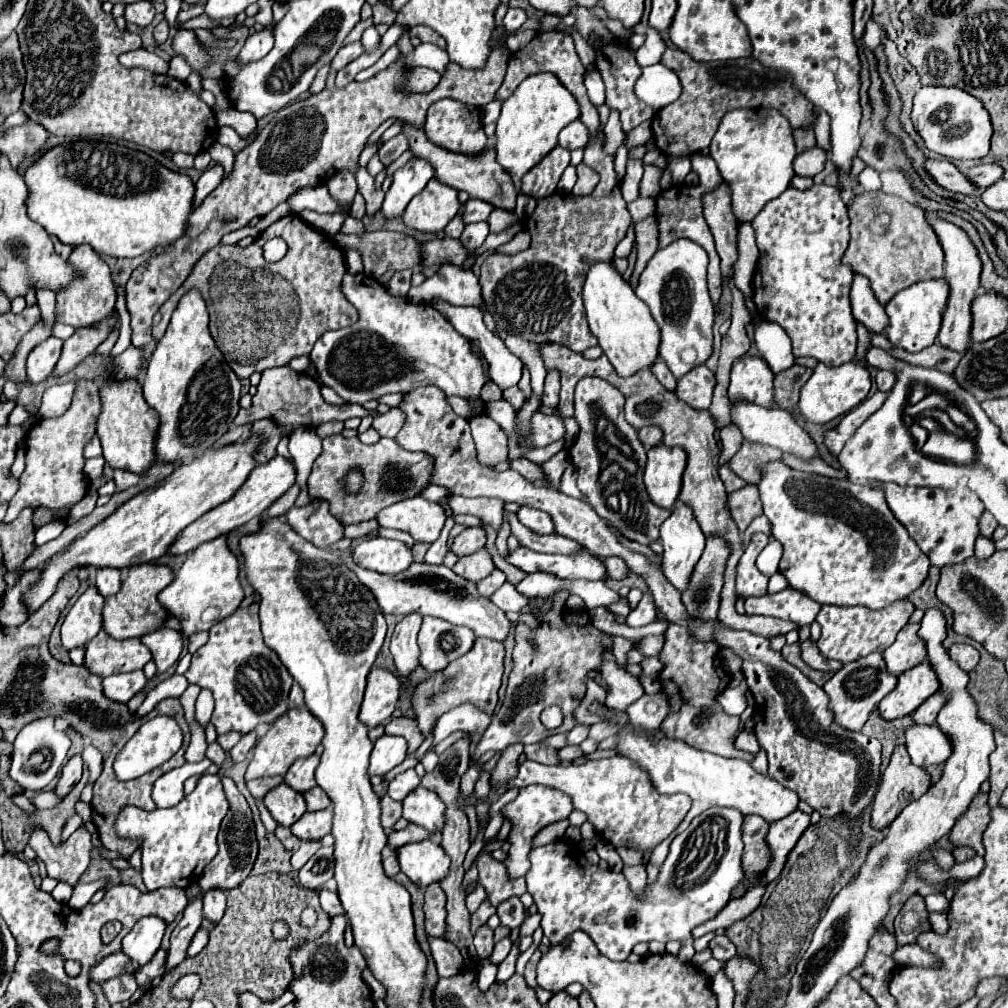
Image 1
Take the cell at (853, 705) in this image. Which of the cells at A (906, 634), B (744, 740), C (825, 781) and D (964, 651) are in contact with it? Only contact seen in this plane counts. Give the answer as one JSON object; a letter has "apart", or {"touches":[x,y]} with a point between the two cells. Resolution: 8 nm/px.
{"A":{"touches":[886,667]},"B":"apart","C":{"touches":[833,716]},"D":"apart"}

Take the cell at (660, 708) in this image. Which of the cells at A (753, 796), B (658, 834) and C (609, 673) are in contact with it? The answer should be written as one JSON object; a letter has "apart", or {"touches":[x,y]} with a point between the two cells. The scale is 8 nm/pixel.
{"A":{"touches":[635,725]},"B":"apart","C":{"touches":[634,701]}}

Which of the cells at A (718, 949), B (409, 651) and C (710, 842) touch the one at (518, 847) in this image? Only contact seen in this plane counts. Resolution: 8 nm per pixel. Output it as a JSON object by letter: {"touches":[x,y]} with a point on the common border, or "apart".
{"A":"apart","B":"apart","C":{"touches":[528,860]}}

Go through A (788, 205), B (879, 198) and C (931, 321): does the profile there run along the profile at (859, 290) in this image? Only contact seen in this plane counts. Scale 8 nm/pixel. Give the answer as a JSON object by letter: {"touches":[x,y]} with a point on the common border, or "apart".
{"A":{"touches":[849,298]},"B":{"touches":[870,287]},"C":{"touches":[885,317]}}

